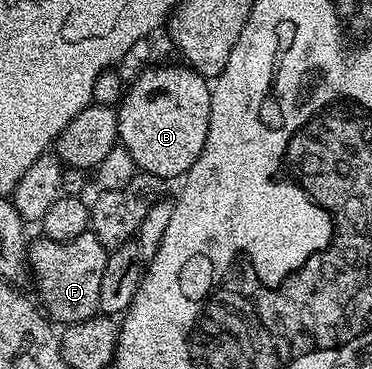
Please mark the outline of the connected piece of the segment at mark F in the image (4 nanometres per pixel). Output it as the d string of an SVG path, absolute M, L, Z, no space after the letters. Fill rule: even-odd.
M91 232L65 242L55 242L43 236L37 238L37 242L35 239L28 247L28 268L31 277L36 277L39 301L47 317L56 324L97 317L100 308L98 287L102 284L102 272L106 272L109 251Z

